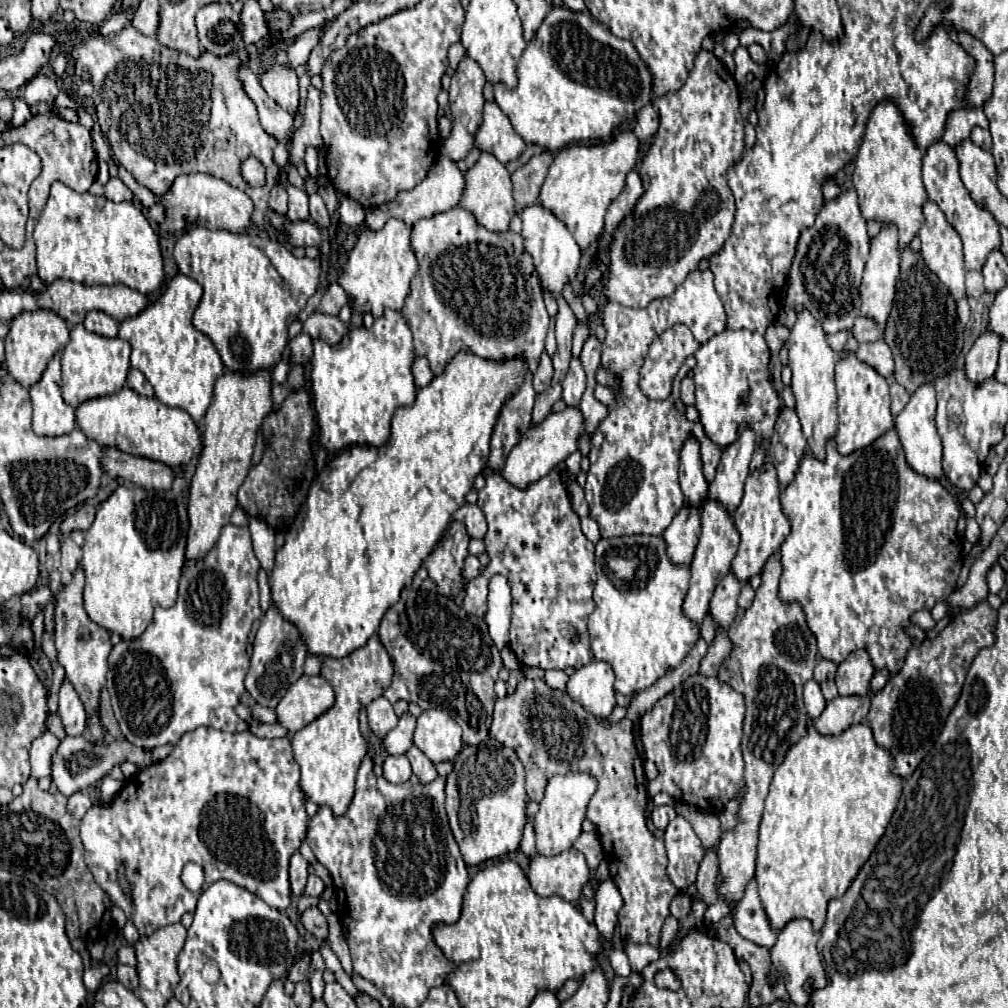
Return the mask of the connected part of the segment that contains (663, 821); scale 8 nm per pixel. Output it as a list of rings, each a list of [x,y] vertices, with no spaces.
[[[661,805],[661,807],[655,807],[655,809],[653,809],[653,823],[655,823],[657,829],[665,829],[667,823],[669,823],[673,817],[675,817],[675,811],[673,811],[673,807],[669,807],[669,805]]]

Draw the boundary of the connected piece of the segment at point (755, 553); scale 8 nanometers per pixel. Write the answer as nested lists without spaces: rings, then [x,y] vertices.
[[[765,461],[759,469],[755,469],[745,485],[745,495],[739,503],[739,507],[733,513],[735,525],[741,533],[741,543],[737,549],[737,555],[731,563],[731,571],[739,577],[741,583],[745,583],[751,575],[759,575],[765,561],[779,551],[781,543],[785,541],[787,533],[791,531],[791,523],[787,515],[781,509],[779,503],[779,483],[777,483],[777,471],[775,465]]]

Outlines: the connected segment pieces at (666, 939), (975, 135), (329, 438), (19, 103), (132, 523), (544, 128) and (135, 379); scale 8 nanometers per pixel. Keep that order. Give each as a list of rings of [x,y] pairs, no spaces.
[[[671,915],[667,917],[667,921],[663,923],[663,927],[661,927],[661,937],[659,937],[659,949],[665,949],[665,947],[669,947],[669,943],[675,939],[675,935],[677,935],[677,919],[673,919]]]
[[[973,127],[971,129],[971,137],[969,137],[977,147],[989,151],[991,149],[991,135],[987,129],[981,129],[981,127]]]
[[[387,309],[371,327],[349,329],[337,345],[315,339],[313,347],[311,391],[323,447],[335,453],[349,445],[385,445],[395,409],[413,405],[417,393],[411,373],[413,335],[403,313]]]
[[[17,98],[14,100],[14,113],[11,123],[14,127],[19,127],[31,119],[32,114],[28,105],[22,98]]]
[[[197,457],[175,475],[173,485],[167,491],[149,489],[129,489],[119,485],[97,509],[95,521],[85,533],[83,559],[81,565],[85,569],[85,609],[87,615],[105,627],[111,633],[119,633],[123,639],[139,637],[147,625],[151,623],[155,607],[171,607],[177,599],[177,583],[181,577],[181,567],[185,563],[185,545],[187,545],[187,503],[189,503],[189,487],[191,477],[195,473]]]
[[[563,5],[553,7],[543,19],[535,37],[527,43],[517,71],[519,85],[509,91],[505,83],[497,83],[495,101],[527,145],[539,145],[547,151],[559,151],[579,141],[607,139],[615,127],[619,127],[621,123],[629,123],[635,111],[639,111],[653,99],[651,73],[639,59],[639,53],[635,53],[631,41],[615,37],[589,13],[577,13]]]
[[[133,367],[129,369],[129,375],[127,375],[127,387],[131,387],[133,391],[137,391],[143,397],[151,397],[153,395],[151,383],[145,379],[145,375],[139,369],[133,369]]]

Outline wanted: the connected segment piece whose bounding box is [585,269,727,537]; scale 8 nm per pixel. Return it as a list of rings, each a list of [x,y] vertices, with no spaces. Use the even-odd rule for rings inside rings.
[[[697,269],[689,273],[671,297],[655,299],[645,309],[625,307],[615,301],[609,301],[603,307],[603,325],[607,329],[607,337],[603,343],[601,365],[621,379],[621,391],[617,395],[617,407],[609,409],[609,415],[591,437],[591,469],[587,473],[585,495],[589,503],[589,515],[597,521],[601,537],[621,537],[637,533],[661,535],[663,529],[671,525],[671,519],[679,511],[679,505],[683,505],[685,501],[679,487],[677,469],[679,449],[687,439],[687,433],[695,433],[699,443],[703,445],[703,473],[707,481],[715,477],[715,469],[723,449],[705,435],[701,423],[697,423],[695,431],[695,423],[687,421],[685,413],[675,407],[675,401],[679,399],[679,383],[687,375],[687,371],[695,367],[695,357],[685,359],[673,381],[673,393],[665,401],[653,401],[645,397],[639,389],[639,369],[643,365],[643,359],[647,357],[649,345],[653,343],[657,333],[663,333],[677,323],[687,323],[700,344],[706,343],[713,335],[725,329],[727,315],[715,291],[713,273],[709,269]]]

